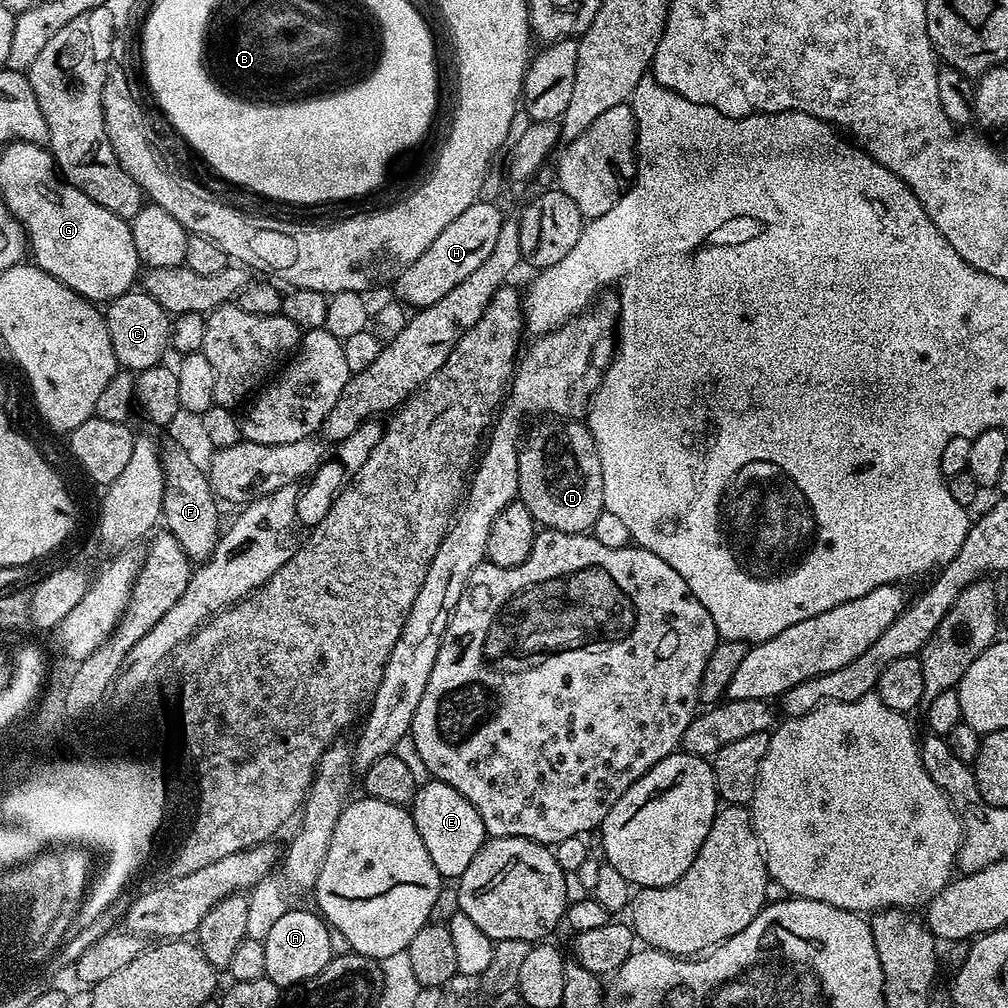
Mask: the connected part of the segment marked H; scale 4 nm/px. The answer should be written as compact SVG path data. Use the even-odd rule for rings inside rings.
M477 202L462 210L462 214L458 214L458 218L454 218L454 222L450 222L450 226L446 226L446 230L442 230L434 242L430 242L427 250L395 277L395 299L408 306L413 304L416 310L429 308L438 302L438 298L450 294L450 290L454 290L462 278L470 278L470 274L474 274L474 270L478 270L478 266L490 258L490 250L494 250L494 242L498 242L499 230L506 216L496 207L492 202Z

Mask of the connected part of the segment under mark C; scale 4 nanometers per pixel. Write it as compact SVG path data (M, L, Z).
M142 290L124 292L118 298L107 301L104 312L106 330L110 332L110 346L114 346L114 358L121 369L133 374L155 368L170 348L172 320L170 314L158 302Z

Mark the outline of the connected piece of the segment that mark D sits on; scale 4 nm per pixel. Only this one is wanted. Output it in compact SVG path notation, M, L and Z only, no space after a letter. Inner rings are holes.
M544 418L527 429L519 447L518 478L520 482L519 495L522 503L530 510L537 525L554 532L566 534L591 533L594 522L598 522L598 514L604 511L604 501L601 499L600 474L596 443L592 441L592 431L587 423L579 419Z

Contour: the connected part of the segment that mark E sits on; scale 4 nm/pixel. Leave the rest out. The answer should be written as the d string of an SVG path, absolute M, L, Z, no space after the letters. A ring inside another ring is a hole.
M432 778L417 791L411 813L426 846L426 854L430 854L430 862L434 862L438 874L441 878L459 878L466 866L474 862L474 854L478 854L486 839L484 823L476 807L462 794L458 794L454 786Z

